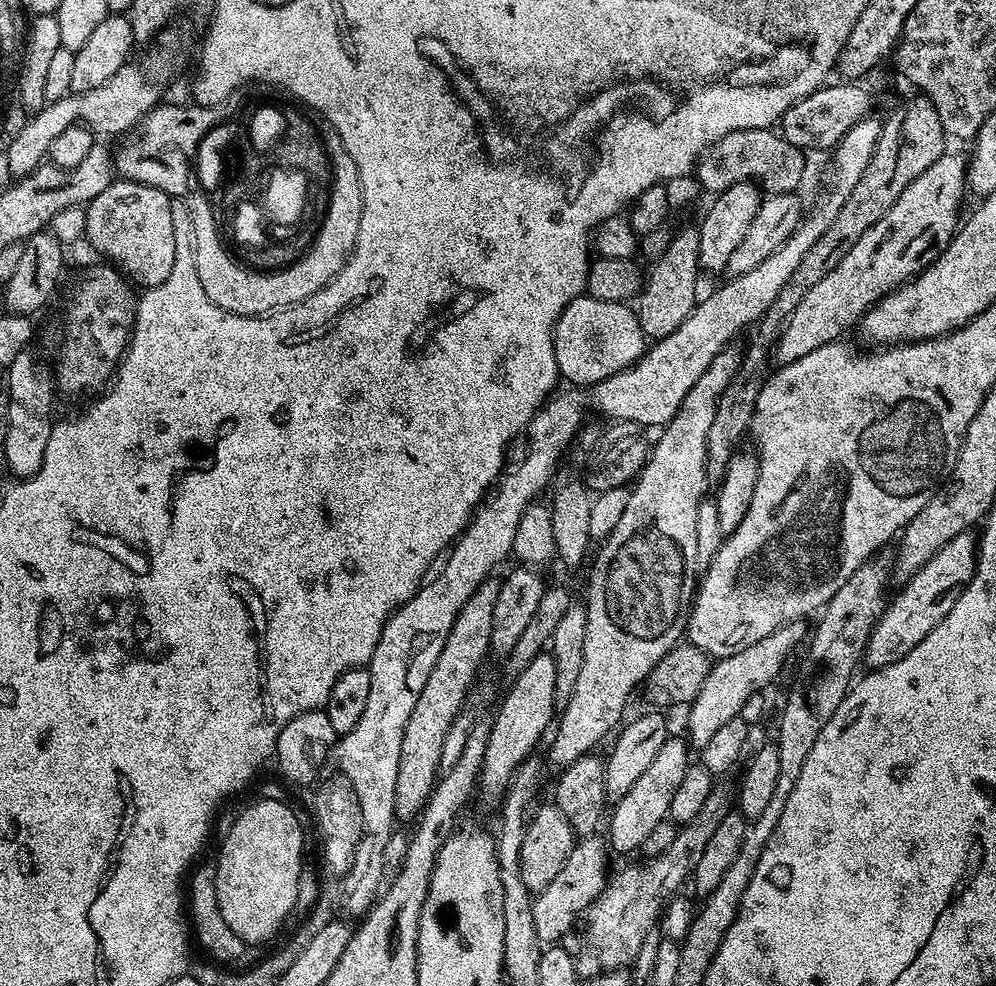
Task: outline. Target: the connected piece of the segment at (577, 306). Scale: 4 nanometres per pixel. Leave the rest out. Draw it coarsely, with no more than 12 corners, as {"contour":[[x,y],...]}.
{"contour":[[587,294],[552,335],[556,370],[590,388],[644,356],[623,301]]}

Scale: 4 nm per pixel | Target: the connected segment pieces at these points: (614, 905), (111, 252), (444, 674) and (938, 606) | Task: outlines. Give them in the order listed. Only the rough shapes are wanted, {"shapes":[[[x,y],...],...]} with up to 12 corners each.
{"shapes":[[[720,786],[662,854],[609,879],[586,913],[597,969],[636,960],[734,796]],[[123,178],[86,206],[84,234],[133,285],[166,282],[172,199]],[[500,580],[466,598],[410,710],[396,820],[415,821],[490,656]],[[978,536],[950,538],[887,601],[863,654],[906,658],[976,572]]]}

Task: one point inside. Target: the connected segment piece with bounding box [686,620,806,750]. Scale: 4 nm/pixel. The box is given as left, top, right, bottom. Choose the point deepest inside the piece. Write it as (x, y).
(732, 679)

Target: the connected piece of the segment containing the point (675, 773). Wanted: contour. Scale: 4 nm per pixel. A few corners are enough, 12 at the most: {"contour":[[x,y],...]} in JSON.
{"contour":[[670,738],[606,820],[613,853],[669,819],[689,745]]}

